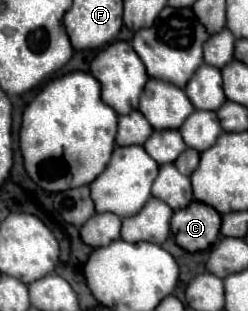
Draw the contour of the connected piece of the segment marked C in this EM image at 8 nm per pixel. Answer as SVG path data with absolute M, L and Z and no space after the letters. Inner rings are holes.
M191 201L187 207L173 213L171 229L175 241L185 251L209 249L219 237L221 215L205 203Z

